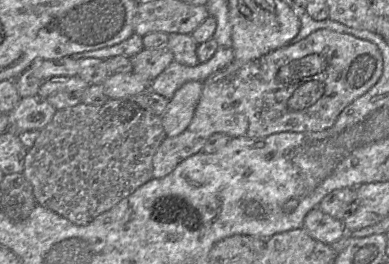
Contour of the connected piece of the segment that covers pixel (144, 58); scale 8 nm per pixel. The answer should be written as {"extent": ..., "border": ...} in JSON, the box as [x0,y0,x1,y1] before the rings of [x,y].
{"extent":[130,46,174,82],"border":[[[164,46],[143,49],[130,60],[133,67],[132,73],[152,82],[174,61],[174,56],[171,50]]]}

